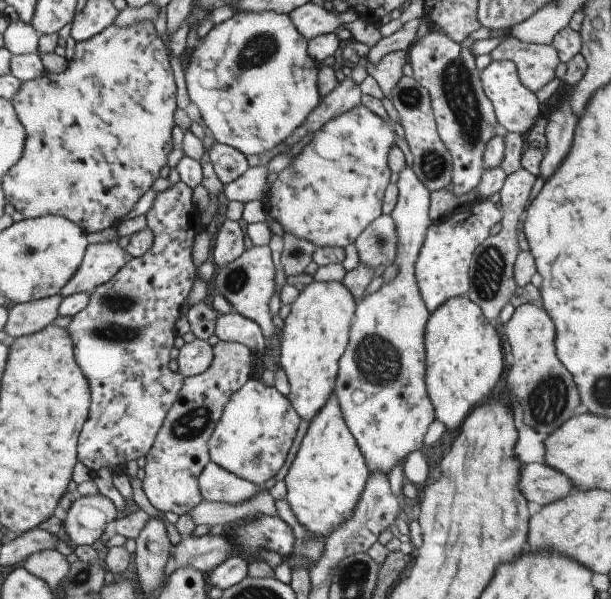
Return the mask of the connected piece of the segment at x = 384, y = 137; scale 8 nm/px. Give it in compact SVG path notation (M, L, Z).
M362 104L325 123L270 186L271 197L266 200L269 220L273 224L279 223L286 233L311 241L317 248L346 248L355 243L357 237L383 214L382 204L392 173L388 167L388 155L395 144L395 135L391 123L383 121Z

